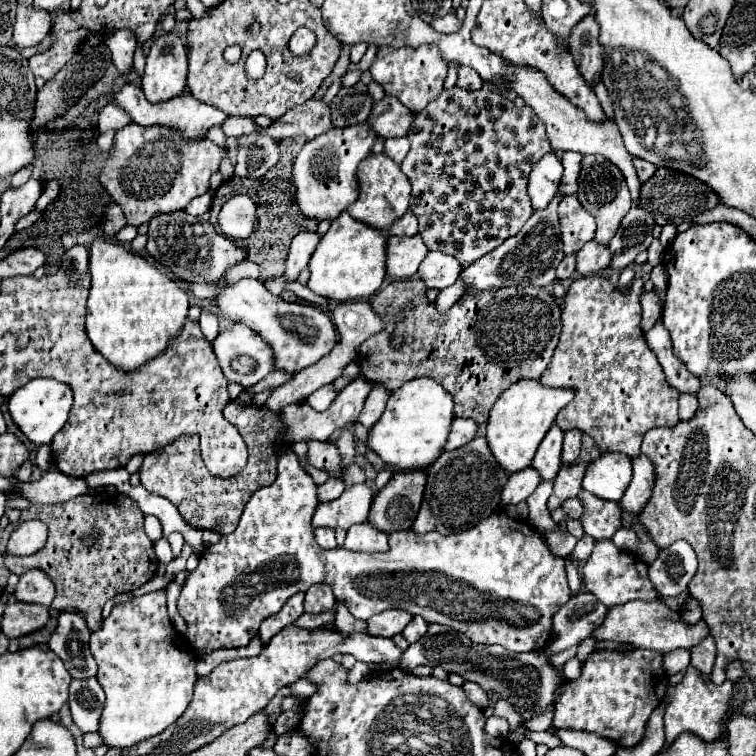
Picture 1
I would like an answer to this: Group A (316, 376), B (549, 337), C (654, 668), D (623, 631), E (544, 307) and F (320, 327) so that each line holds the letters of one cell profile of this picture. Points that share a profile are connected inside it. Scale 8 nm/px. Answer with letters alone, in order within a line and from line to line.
A
B E
C
D
F

